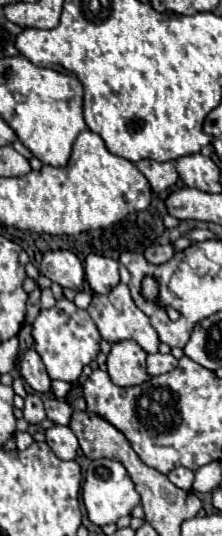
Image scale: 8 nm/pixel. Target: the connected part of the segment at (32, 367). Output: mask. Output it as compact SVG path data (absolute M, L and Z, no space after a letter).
M32 347L20 355L20 375L36 393L50 391L50 377L46 373L46 367L42 365L42 359L38 357L38 353L34 353Z

